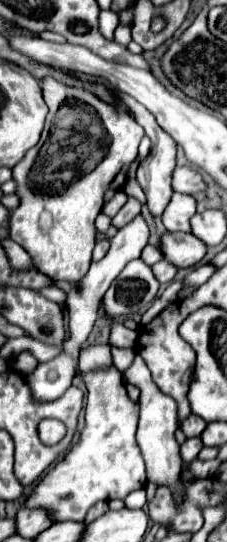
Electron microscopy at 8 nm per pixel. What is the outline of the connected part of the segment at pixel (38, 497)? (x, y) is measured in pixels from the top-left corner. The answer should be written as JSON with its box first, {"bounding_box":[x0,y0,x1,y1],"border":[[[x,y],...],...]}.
{"bounding_box":[27,368,145,522],"border":[[[117,368],[97,370],[85,374],[87,406],[85,426],[79,434],[79,442],[69,448],[65,458],[55,464],[27,496],[27,508],[45,508],[51,512],[53,522],[83,522],[87,510],[107,498],[123,500],[129,492],[145,486],[145,464],[135,442],[139,404],[127,396],[123,376]]]}

